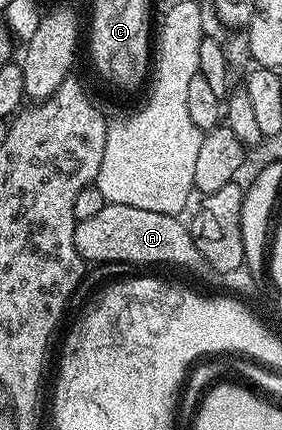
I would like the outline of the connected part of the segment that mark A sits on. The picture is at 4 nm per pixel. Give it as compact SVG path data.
M104 202L97 217L76 223L73 241L77 245L77 253L81 253L88 264L176 263L179 267L187 267L199 259L199 250L195 248L188 224L180 216L133 209L133 205Z

